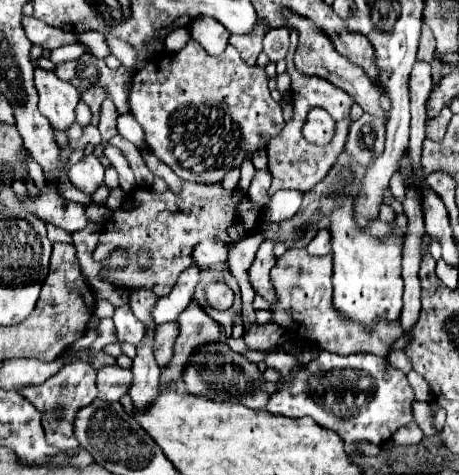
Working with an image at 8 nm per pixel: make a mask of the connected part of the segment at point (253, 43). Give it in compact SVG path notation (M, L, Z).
M257 17L257 23L255 23L255 27L249 33L231 35L229 43L241 51L241 57L249 65L253 65L257 61L257 55L263 51L263 39L265 39L267 31L269 31L269 25L261 17Z

